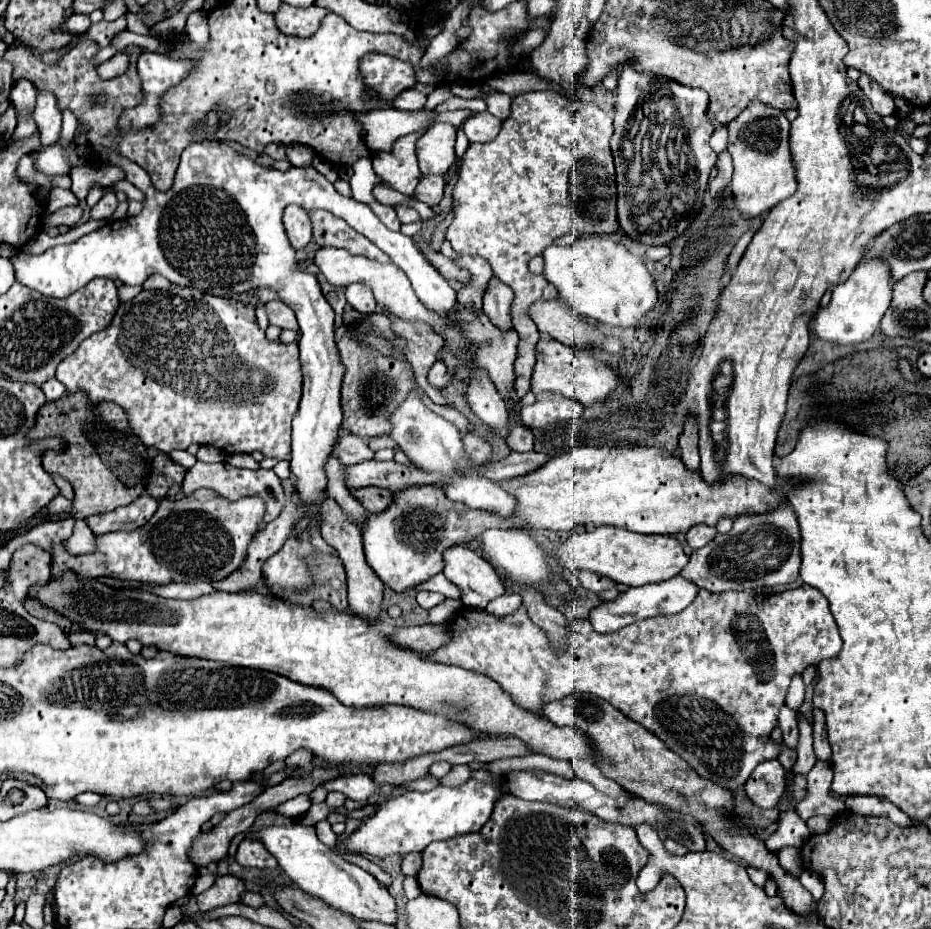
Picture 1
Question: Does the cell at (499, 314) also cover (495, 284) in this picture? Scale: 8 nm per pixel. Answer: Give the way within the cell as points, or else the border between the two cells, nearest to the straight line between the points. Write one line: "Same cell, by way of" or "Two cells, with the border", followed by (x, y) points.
Same cell, by way of (500, 314), (501, 304)

